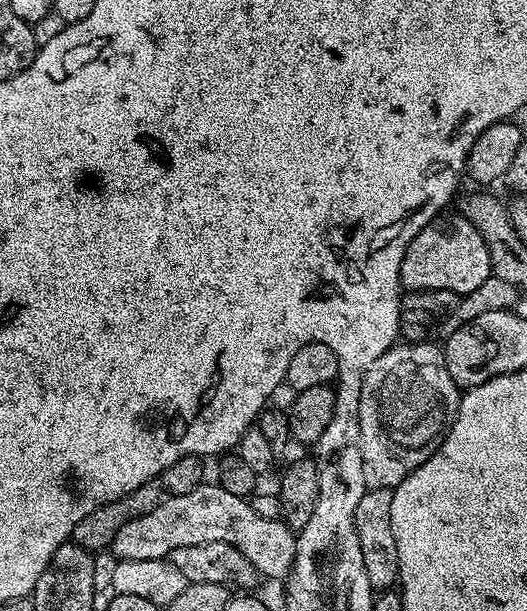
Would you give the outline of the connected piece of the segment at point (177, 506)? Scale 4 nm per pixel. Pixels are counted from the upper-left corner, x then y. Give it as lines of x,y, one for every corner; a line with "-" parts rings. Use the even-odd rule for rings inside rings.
203,483
196,486
188,495
179,497
167,496
156,507
156,511
148,511
148,515
140,515
140,519
132,519
132,523
124,523
116,539
112,539
109,552
119,561
128,559
169,558
176,547
196,547
196,543
216,543
223,541
239,549
253,565
254,570
263,578
271,577
278,583
285,582
296,559
295,530
285,521
274,518
266,519
253,510
251,502
240,495
232,495
222,484

